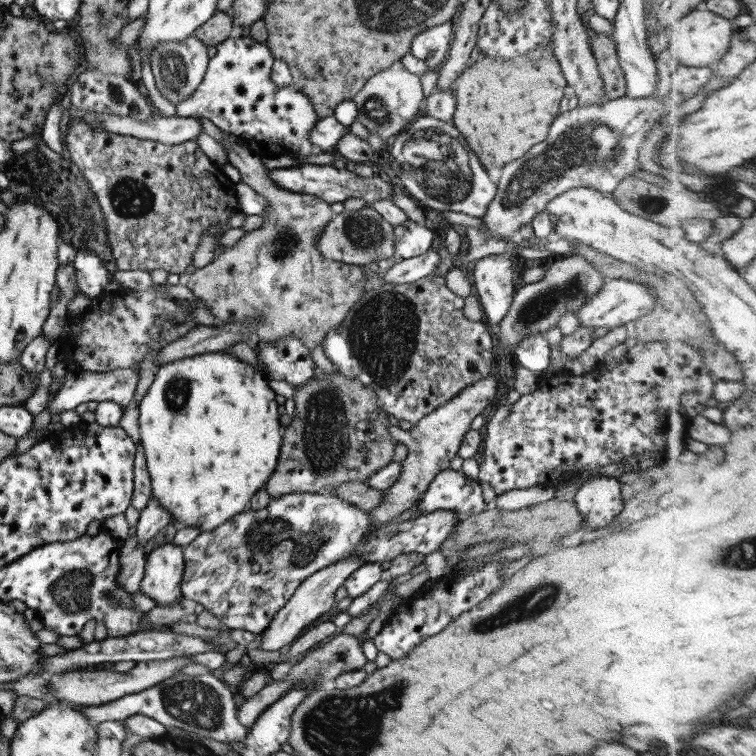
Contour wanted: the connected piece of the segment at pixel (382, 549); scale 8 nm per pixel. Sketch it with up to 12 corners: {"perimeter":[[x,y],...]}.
{"perimeter":[[291,493],[200,532],[180,594],[258,634],[300,582],[355,555],[429,554],[458,515],[382,527]]}

